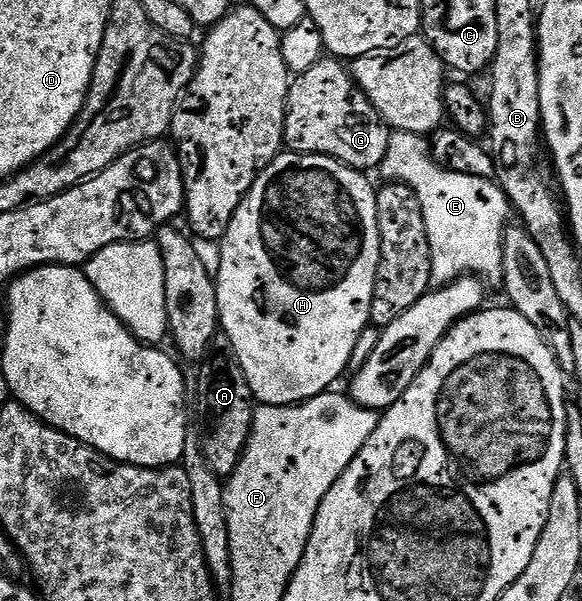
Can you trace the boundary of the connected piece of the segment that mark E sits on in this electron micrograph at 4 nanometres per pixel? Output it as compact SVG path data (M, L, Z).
M396 130L391 131L389 149L383 158L381 174L384 175L384 180L405 183L415 191L421 213L425 217L425 229L429 233L429 249L433 257L432 284L446 285L464 277L478 277L488 284L498 284L502 280L503 235L508 229L507 218L512 218L513 208L507 194L499 188L495 179L469 177L465 173L446 171L430 154L425 153L424 136Z

